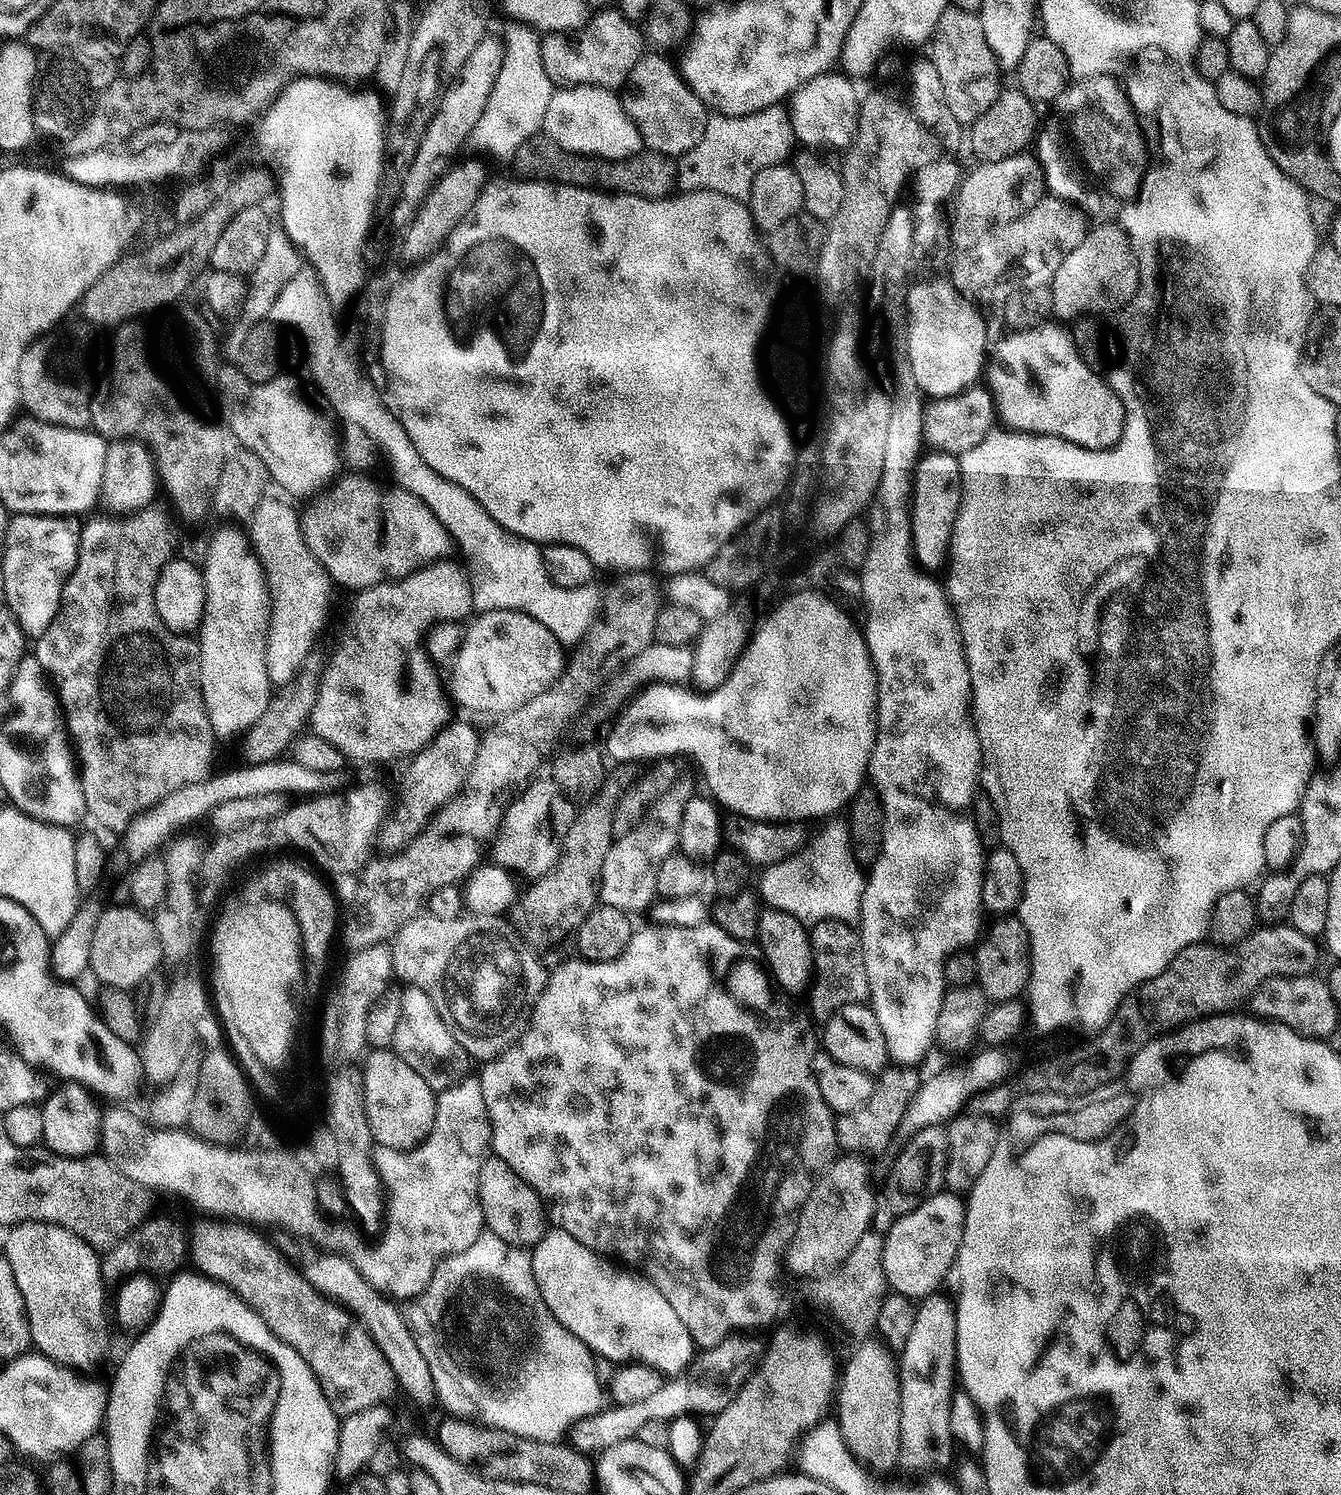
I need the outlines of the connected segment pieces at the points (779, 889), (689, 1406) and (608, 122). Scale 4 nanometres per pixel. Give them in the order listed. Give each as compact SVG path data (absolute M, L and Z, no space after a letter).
M832 818L824 826L799 851L761 871L764 873L760 876L758 896L767 907L794 914L794 918L805 922L841 920L855 925L860 919L866 872L852 853L847 823L843 819Z
M688 1370L679 1378L672 1378L661 1383L660 1388L654 1390L654 1394L650 1394L650 1398L642 1398L642 1402L608 1406L608 1409L605 1407L593 1415L582 1418L570 1428L570 1435L572 1434L571 1447L579 1453L599 1454L605 1452L610 1446L618 1446L618 1442L633 1439L642 1423L642 1418L645 1421L668 1422L675 1417L697 1414L696 1412L715 1414L721 1412L728 1405L733 1395L733 1385L699 1384L692 1370Z
M599 84L557 87L552 93L550 103L546 105L546 118L542 132L567 152L596 156L599 160L628 160L632 156L637 156L642 150L638 126L634 126L634 122L628 116L623 99L613 89L602 88Z

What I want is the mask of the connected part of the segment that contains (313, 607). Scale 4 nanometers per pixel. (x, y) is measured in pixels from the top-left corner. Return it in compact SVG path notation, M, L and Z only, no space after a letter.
M261 499L252 512L251 521L246 528L250 537L250 547L260 560L264 581L268 584L268 630L264 637L264 665L269 685L272 686L292 684L304 668L304 659L311 654L312 647L316 644L316 635L324 624L324 615L328 612L328 599L332 596L332 588L334 589L334 581L327 569L310 552L303 540L297 509L292 509L287 504L289 501L284 500Z

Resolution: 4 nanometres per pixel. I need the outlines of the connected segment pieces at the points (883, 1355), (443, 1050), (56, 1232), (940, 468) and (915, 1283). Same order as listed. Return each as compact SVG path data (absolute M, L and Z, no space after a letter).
M873 1338L873 1340L865 1339L860 1349L853 1354L848 1360L848 1365L843 1365L842 1371L838 1376L838 1383L836 1385L836 1390L834 1393L834 1409L836 1408L836 1413L834 1413L834 1419L840 1426L840 1433L842 1438L846 1442L846 1446L852 1455L856 1457L863 1465L866 1465L869 1469L872 1468L890 1468L893 1466L895 1460L899 1459L902 1449L900 1447L900 1379L898 1377L898 1364L894 1359L893 1353L889 1351L887 1347L879 1339Z
M408 986L401 994L400 1010L398 1009L398 1015L395 1017L390 1040L396 1043L396 1055L403 1058L430 1085L433 1092L439 1094L451 1084L457 1083L456 1071L463 1066L466 1053L455 1040L447 1019L422 990Z
M25 1220L22 1224L11 1225L7 1232L2 1256L10 1262L10 1270L14 1270L14 1282L18 1284L30 1326L31 1347L61 1368L94 1367L108 1348L108 1334L104 1330L104 1280L97 1249L60 1224L46 1224L43 1220Z
M928 450L916 461L914 487L910 497L912 547L916 563L925 570L945 567L948 540L952 537L952 523L960 508L959 482L960 461L948 452Z
M940 1192L937 1196L931 1196L921 1200L920 1205L910 1214L895 1217L891 1221L893 1224L889 1226L888 1232L883 1233L882 1266L886 1270L889 1289L909 1298L923 1298L937 1291L941 1287L940 1283L943 1282L944 1275L953 1271L956 1255L962 1246L965 1197L955 1196L952 1192Z

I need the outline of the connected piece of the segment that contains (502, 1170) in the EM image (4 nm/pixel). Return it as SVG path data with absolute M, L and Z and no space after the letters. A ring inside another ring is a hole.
M489 1155L482 1162L482 1170L478 1170L476 1200L484 1215L484 1228L498 1234L502 1242L516 1248L531 1249L544 1236L546 1209L540 1195L496 1156Z

